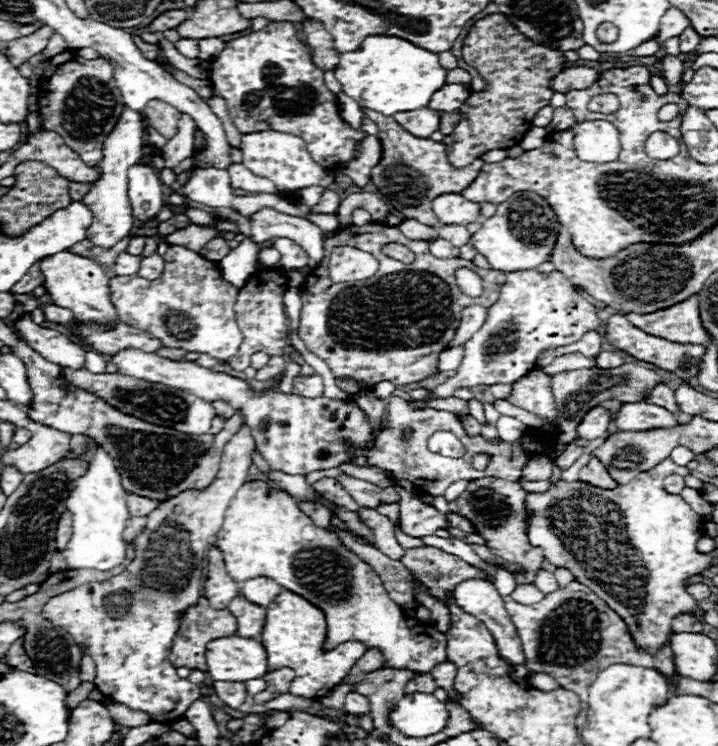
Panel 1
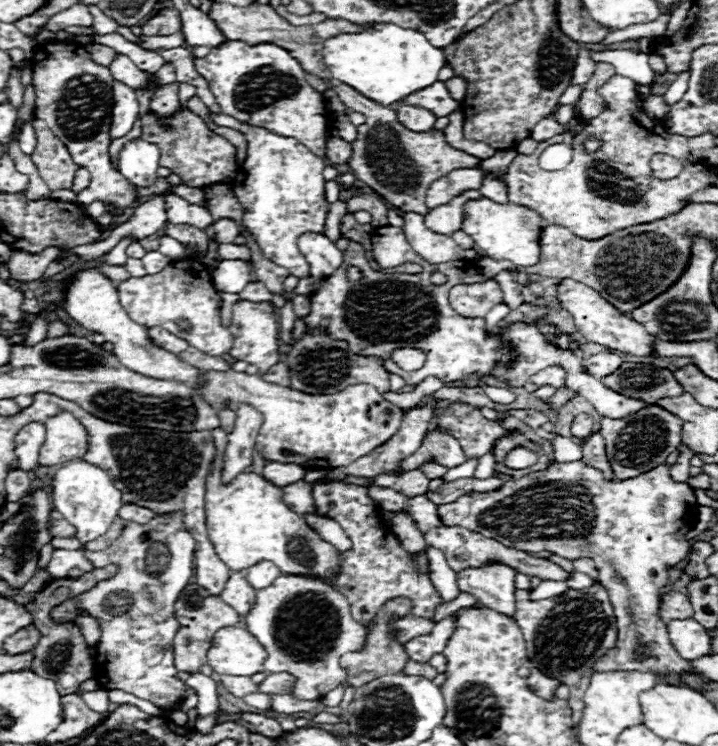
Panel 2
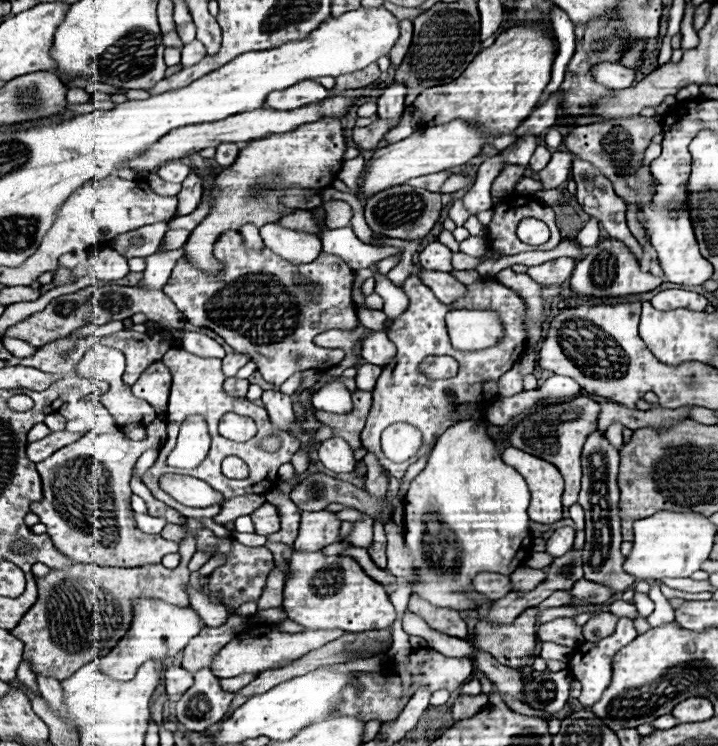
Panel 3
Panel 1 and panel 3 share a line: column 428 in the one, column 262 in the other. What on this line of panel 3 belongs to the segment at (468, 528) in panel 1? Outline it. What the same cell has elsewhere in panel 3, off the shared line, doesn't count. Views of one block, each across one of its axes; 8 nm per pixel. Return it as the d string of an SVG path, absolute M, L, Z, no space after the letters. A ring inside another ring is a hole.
M262 504L258 510L254 510L250 514L254 526L256 526L256 534L260 536L268 536L272 532L278 532L280 530L280 516L278 516L278 510L272 506L272 504Z

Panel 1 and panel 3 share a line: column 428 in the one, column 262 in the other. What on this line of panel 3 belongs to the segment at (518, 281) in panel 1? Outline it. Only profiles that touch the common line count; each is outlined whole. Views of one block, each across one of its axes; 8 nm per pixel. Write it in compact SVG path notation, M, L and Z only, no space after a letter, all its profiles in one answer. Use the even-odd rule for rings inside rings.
M264 390L262 402L266 404L270 420L276 426L280 426L284 430L292 430L296 426L296 416L294 416L294 410L292 410L290 396L276 392L276 390Z

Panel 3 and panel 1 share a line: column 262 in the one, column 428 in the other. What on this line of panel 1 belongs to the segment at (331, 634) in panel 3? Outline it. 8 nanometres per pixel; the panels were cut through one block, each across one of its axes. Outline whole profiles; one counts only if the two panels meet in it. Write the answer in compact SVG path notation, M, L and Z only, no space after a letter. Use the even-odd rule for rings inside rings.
M262 480L244 484L228 506L226 520L216 534L214 546L222 552L226 572L232 580L246 582L268 576L282 588L296 592L322 608L328 622L326 650L336 648L346 640L358 640L366 648L380 648L386 656L386 668L430 672L436 664L446 662L444 634L436 630L436 636L428 636L408 628L402 608L390 600L378 574L358 556L348 552L336 534L314 526L286 492L272 488Z

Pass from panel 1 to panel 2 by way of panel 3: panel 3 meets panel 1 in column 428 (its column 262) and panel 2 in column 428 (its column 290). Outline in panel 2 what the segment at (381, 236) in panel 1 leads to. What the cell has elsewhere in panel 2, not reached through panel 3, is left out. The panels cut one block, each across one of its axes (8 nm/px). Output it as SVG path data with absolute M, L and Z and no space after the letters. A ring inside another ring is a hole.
M380 226L374 230L372 236L372 256L378 266L400 266L404 262L414 262L422 266L422 274L382 274L370 268L366 252L360 244L350 242L350 248L344 252L342 266L324 280L320 290L310 296L310 314L306 318L308 328L318 328L322 320L328 320L328 330L334 338L346 340L350 350L360 356L380 356L384 362L386 372L398 374L410 386L418 386L426 376L438 376L444 382L462 380L466 386L478 386L478 378L468 378L470 374L484 374L498 382L504 382L512 388L522 386L532 374L556 364L562 366L566 372L566 388L576 390L584 396L602 416L624 418L628 414L638 412L646 404L642 400L628 400L612 388L606 388L602 380L590 376L582 368L582 350L558 350L544 342L542 334L534 324L514 322L500 332L490 334L486 332L484 318L462 318L456 310L452 310L448 302L448 292L456 284L476 284L486 282L488 278L478 274L472 262L468 260L454 260L440 264L428 264L416 252L412 252L410 244L406 242L404 230L396 226ZM358 268L360 280L350 280L348 270ZM432 270L440 270L448 276L444 286L432 286L430 274ZM394 348L420 348L426 354L426 364L420 370L404 372L392 360L390 352Z

